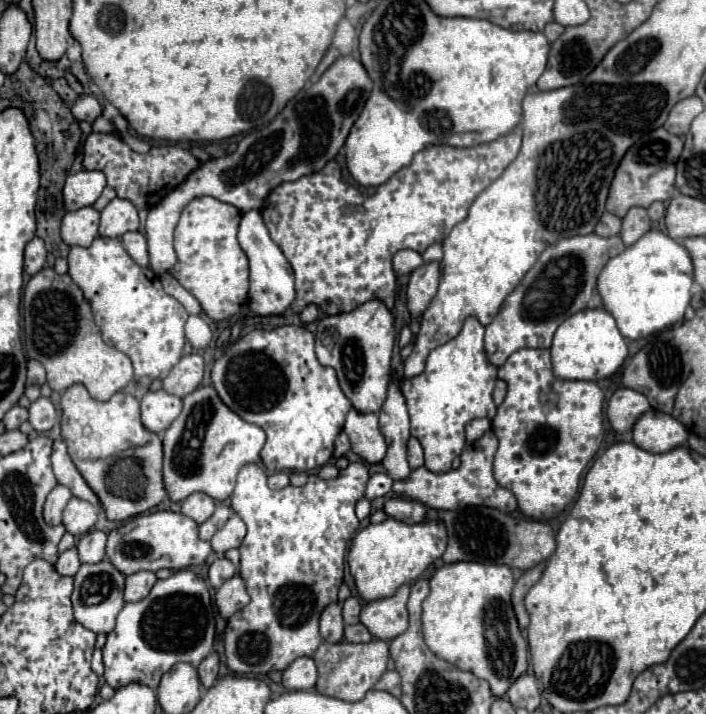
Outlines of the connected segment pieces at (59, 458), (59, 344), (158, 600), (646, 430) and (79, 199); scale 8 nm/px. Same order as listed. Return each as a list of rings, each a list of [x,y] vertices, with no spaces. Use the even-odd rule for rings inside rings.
[[[62,440],[54,442],[54,452],[52,452],[52,468],[54,468],[54,476],[60,484],[64,484],[66,488],[70,488],[70,492],[80,498],[80,500],[88,500],[92,506],[100,506],[98,496],[94,494],[94,490],[86,484],[86,480],[82,478],[82,474],[78,472],[78,468],[74,466],[74,462],[68,456],[66,444]]]
[[[42,268],[24,288],[24,346],[28,356],[46,368],[52,390],[62,392],[80,382],[94,400],[104,402],[132,382],[130,358],[100,338],[82,290],[68,274],[60,276],[54,268]]]
[[[178,570],[166,580],[158,580],[152,592],[140,600],[126,604],[118,614],[116,628],[108,634],[104,652],[104,680],[112,688],[132,682],[156,688],[160,676],[174,664],[188,662],[194,668],[212,652],[214,644],[214,612],[206,584],[192,570]]]
[[[648,410],[642,414],[634,424],[632,434],[634,444],[652,454],[662,454],[676,446],[684,446],[690,436],[682,422],[658,410]]]
[[[80,170],[66,178],[62,196],[66,210],[80,210],[84,206],[92,206],[102,190],[106,188],[106,176],[102,172]]]

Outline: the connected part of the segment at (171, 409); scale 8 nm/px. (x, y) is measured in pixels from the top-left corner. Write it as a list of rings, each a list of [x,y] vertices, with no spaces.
[[[164,390],[146,392],[142,398],[142,424],[148,432],[164,432],[182,412],[182,400]]]

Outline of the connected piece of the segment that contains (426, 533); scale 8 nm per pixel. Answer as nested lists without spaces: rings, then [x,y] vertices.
[[[384,520],[370,524],[360,530],[348,550],[348,566],[354,576],[358,594],[366,602],[394,596],[398,586],[414,582],[422,572],[442,556],[446,550],[446,528],[444,522],[420,522],[404,524],[400,520]]]

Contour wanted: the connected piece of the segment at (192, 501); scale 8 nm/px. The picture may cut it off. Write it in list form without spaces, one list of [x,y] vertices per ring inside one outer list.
[[[196,492],[182,502],[182,514],[196,520],[196,524],[202,524],[214,514],[214,500],[206,494]]]

